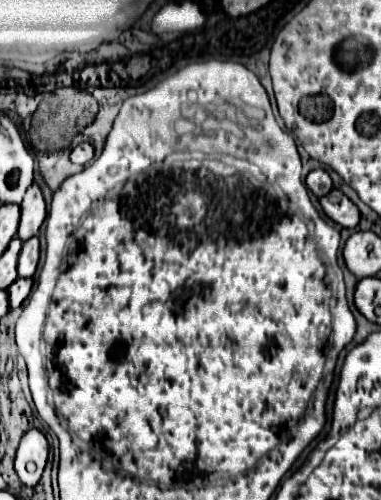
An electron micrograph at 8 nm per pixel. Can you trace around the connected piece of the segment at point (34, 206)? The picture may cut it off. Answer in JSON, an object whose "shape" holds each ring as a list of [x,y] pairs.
{"shape":[[[33,183],[21,203],[21,223],[19,223],[19,239],[27,241],[29,237],[39,233],[39,227],[45,219],[45,199],[43,199],[43,191],[37,183]]]}

